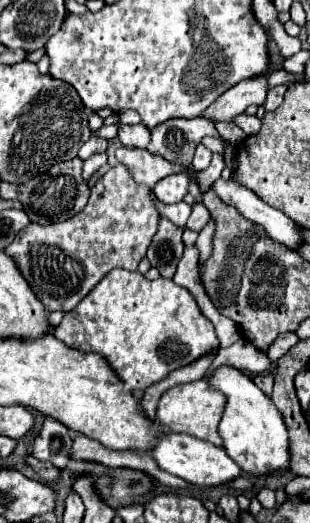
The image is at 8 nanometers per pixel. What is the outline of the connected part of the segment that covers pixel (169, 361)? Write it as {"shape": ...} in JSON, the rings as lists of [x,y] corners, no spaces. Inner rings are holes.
{"shape":[[[120,268],[108,272],[92,290],[92,294],[88,294],[88,298],[76,306],[76,310],[64,314],[64,320],[54,330],[54,336],[70,348],[80,352],[98,352],[108,358],[116,374],[122,378],[122,382],[126,382],[128,390],[146,390],[154,382],[166,378],[166,374],[172,370],[192,364],[196,358],[200,358],[200,354],[212,354],[212,350],[220,348],[212,322],[202,316],[194,296],[186,288],[176,286],[166,278],[150,282],[140,272],[128,272]]]}

